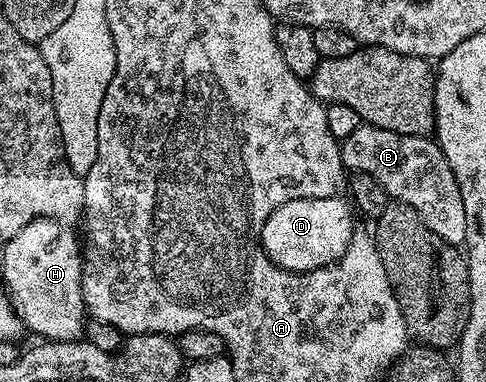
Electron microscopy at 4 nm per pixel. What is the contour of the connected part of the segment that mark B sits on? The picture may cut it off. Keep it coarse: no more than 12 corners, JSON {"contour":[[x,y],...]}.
{"contour":[[361,122],[340,143],[442,241],[463,244],[466,209],[439,143]]}

